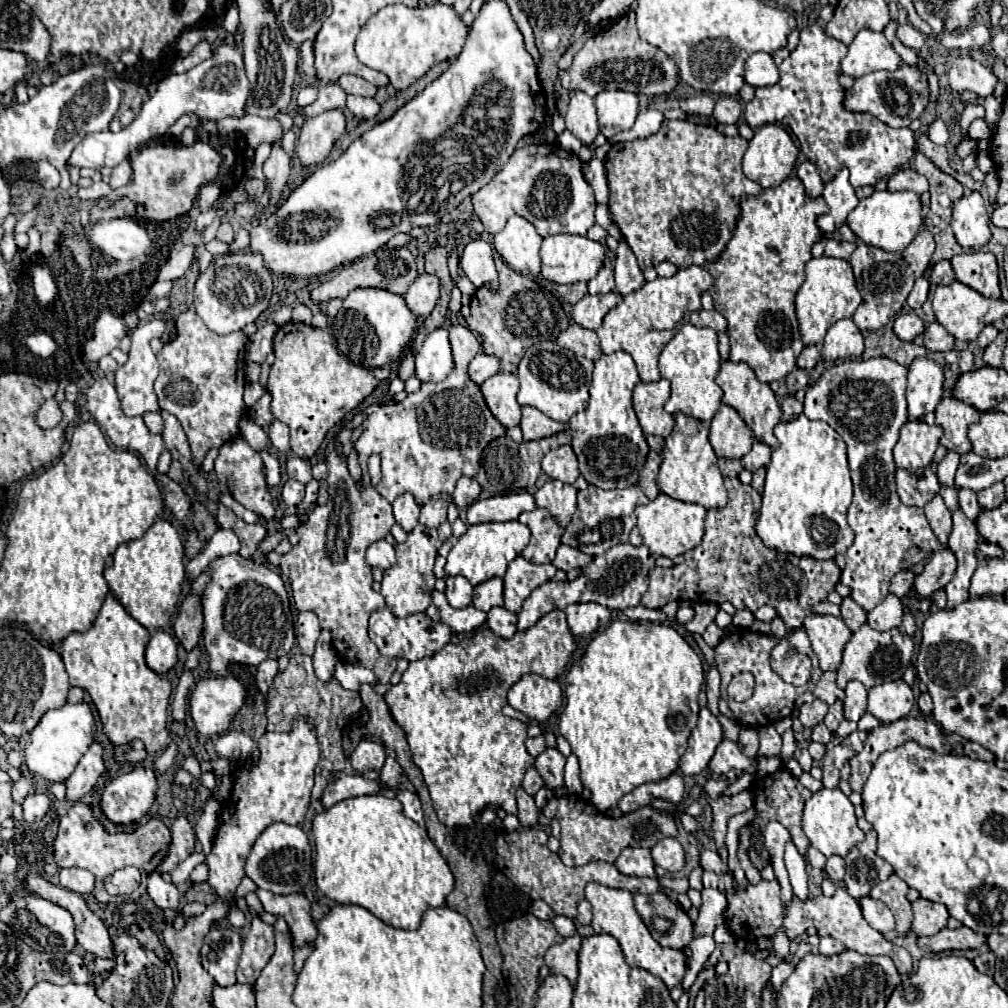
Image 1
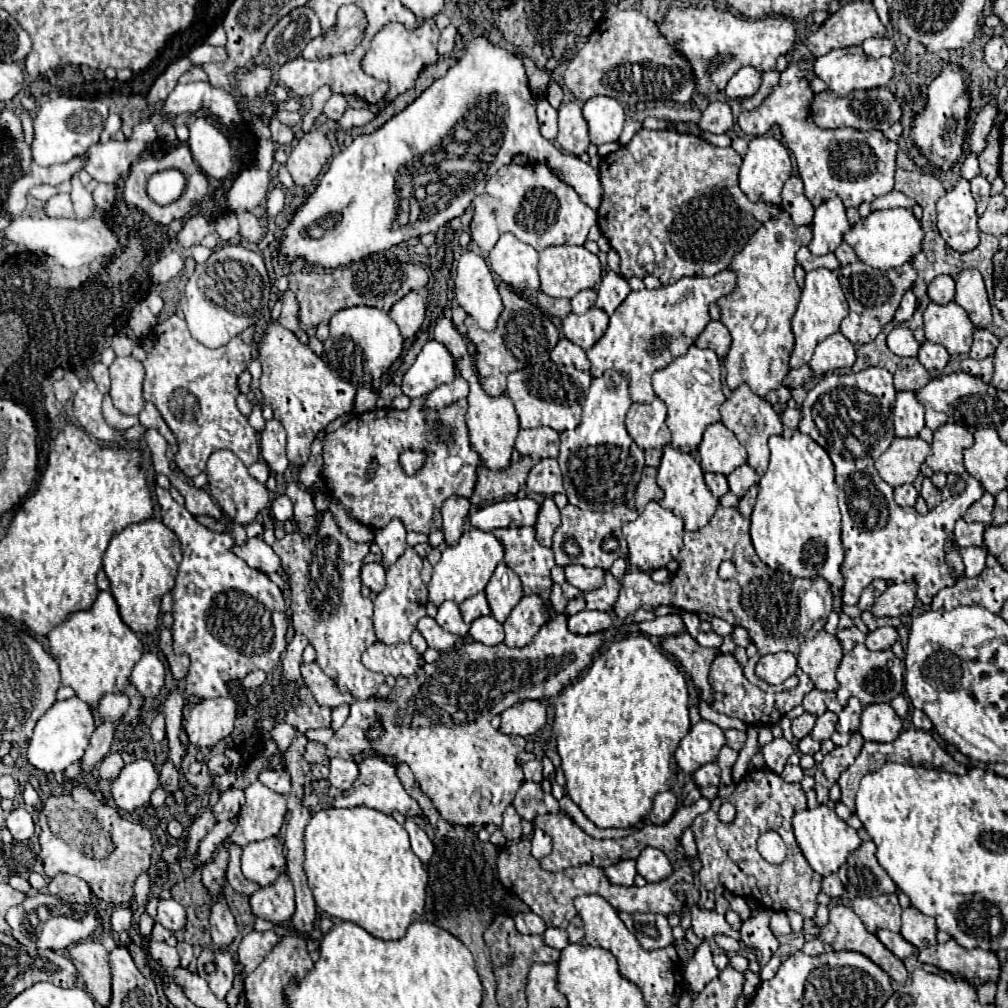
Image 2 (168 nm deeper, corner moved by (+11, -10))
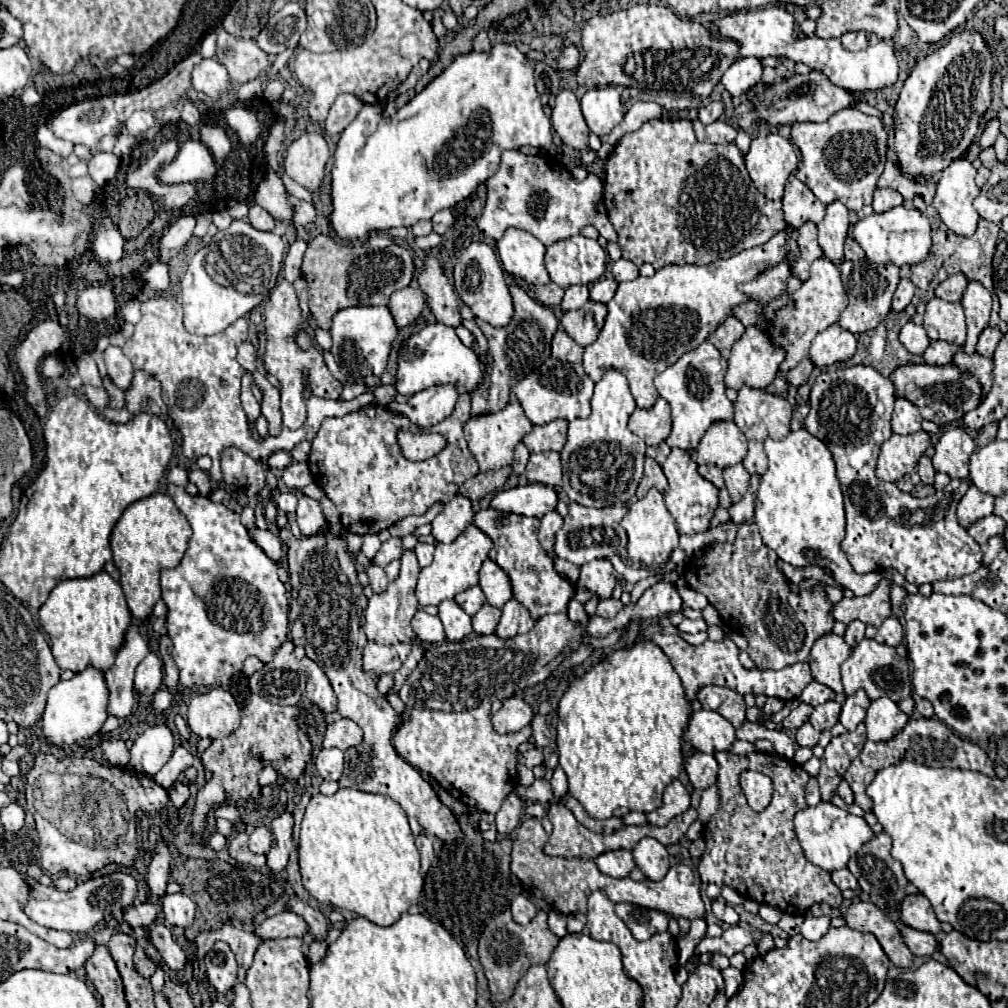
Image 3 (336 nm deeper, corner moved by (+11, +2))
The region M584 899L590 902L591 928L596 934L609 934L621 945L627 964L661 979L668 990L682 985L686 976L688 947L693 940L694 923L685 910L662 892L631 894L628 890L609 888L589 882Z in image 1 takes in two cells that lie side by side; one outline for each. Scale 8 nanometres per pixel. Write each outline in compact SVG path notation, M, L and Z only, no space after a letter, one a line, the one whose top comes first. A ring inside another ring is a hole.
M589 882L585 887L584 899L588 900L591 906L591 928L596 934L613 936L621 945L627 964L632 966L633 970L642 969L649 976L661 979L670 991L682 985L689 959L687 950L663 947L657 940L653 939L651 932L635 909L633 894L629 893L628 890L609 888L609 886L603 886L598 882Z
M662 892L634 894L634 905L653 939L663 947L688 950L694 923L685 910Z

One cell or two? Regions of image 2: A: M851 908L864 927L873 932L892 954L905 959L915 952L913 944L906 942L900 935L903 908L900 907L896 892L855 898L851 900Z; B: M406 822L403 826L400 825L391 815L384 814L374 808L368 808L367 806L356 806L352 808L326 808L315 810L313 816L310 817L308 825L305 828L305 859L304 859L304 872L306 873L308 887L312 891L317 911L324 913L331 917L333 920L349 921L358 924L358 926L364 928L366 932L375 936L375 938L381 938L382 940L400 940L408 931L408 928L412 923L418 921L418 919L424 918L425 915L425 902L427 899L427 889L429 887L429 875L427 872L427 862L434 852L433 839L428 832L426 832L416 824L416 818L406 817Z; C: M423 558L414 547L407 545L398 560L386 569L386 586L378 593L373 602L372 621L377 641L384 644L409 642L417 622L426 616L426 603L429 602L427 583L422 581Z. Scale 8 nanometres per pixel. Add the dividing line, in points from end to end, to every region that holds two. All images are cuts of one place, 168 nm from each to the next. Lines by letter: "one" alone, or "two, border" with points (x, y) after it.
A: two, border (873, 933), (878, 927), (887, 928), (899, 933)
B: two, border (403, 826), (413, 853), (426, 865)
C: one

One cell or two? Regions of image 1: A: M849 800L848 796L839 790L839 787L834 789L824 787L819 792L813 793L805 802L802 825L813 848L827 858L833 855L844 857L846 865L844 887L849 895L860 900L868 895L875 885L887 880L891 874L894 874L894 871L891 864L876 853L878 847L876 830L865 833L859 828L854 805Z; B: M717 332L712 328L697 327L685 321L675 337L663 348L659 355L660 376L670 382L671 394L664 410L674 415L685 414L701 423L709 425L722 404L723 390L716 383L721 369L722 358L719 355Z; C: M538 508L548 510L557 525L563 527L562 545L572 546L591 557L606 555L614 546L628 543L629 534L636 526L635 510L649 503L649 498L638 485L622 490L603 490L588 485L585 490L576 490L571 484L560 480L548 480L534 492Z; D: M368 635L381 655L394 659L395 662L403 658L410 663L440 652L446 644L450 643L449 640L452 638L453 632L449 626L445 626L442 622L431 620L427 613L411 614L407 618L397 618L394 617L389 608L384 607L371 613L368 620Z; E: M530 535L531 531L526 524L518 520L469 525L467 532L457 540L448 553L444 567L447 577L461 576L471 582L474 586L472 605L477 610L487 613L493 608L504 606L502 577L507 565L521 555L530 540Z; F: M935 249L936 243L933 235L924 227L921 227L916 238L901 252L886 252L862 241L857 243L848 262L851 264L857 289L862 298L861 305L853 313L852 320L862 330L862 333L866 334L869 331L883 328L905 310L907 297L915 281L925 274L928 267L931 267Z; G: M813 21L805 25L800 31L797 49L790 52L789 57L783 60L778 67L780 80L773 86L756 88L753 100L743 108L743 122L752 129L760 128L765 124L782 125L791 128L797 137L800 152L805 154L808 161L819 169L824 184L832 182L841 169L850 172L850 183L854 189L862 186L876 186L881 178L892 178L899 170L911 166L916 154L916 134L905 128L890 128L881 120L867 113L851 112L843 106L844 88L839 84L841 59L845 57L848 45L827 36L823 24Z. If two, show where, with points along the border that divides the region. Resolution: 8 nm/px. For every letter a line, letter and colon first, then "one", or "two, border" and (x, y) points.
A: two, border (866, 833), (863, 839), (844, 857)
B: one
C: two, border (578, 491), (575, 495), (576, 509), (564, 529)
D: one
E: two, border (501, 577), (491, 577), (474, 586)
F: one
G: one

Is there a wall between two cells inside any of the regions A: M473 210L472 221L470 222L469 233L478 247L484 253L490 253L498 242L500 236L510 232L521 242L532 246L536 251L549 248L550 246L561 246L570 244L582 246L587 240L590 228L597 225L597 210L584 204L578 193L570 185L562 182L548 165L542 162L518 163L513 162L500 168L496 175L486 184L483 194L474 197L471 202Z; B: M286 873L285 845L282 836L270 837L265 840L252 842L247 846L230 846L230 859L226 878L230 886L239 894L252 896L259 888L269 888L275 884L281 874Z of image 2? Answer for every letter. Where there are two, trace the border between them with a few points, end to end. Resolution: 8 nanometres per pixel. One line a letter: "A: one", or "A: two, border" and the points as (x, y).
A: one
B: two, border (243, 847), (240, 854), (240, 870), (259, 887)

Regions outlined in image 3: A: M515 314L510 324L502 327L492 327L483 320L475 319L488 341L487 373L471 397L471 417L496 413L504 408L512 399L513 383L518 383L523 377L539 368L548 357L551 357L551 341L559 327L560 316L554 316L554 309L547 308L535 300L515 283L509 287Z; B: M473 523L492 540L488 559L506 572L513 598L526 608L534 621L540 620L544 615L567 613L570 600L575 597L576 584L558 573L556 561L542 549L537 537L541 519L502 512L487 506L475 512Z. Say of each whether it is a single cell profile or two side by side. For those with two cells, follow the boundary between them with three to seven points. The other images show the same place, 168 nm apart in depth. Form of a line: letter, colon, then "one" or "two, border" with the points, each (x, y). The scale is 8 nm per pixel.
A: one
B: one

